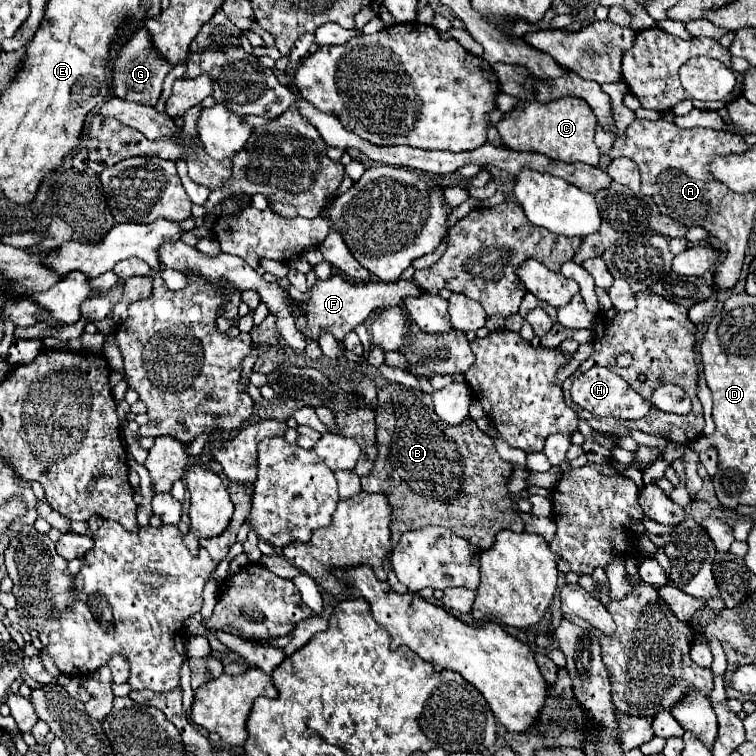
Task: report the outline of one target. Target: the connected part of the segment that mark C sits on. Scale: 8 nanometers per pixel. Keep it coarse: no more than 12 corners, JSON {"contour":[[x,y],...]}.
{"contour":[[577,97],[521,101],[503,145],[599,165],[597,117]]}

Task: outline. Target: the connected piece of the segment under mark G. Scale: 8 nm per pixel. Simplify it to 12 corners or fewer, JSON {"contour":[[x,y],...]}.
{"contour":[[139,29],[119,51],[113,93],[155,105],[171,65]]}

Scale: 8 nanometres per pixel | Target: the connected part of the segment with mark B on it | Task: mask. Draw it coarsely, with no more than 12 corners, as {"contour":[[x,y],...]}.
{"contour":[[379,391],[363,491],[391,537],[441,525],[483,549],[523,531],[513,465],[475,421]]}

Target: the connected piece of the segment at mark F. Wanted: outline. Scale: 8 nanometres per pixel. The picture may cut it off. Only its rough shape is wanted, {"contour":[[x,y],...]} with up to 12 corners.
{"contour":[[317,281],[307,303],[309,337],[343,339],[373,311],[421,295],[415,281]]}

